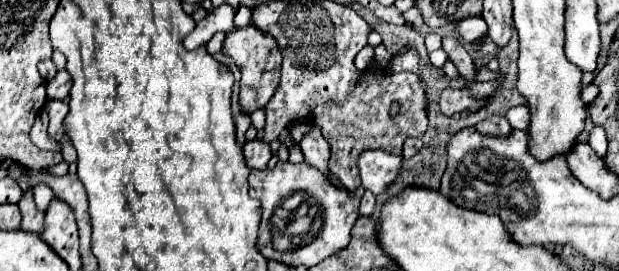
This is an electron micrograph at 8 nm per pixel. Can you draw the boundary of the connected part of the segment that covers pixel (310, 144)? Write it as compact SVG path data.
M316 125L310 127L310 131L302 137L300 141L300 149L306 157L306 163L318 167L324 175L328 173L328 159L330 159L330 145L324 139L324 135L320 133L320 129L316 129Z

